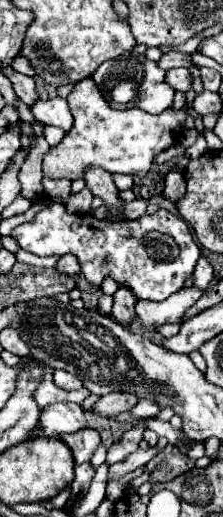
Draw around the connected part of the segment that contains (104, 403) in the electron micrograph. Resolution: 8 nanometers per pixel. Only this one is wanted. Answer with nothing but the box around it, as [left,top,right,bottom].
[93,393,137,419]

